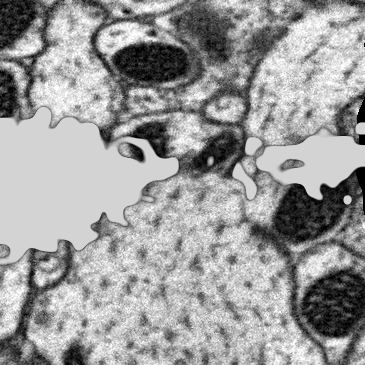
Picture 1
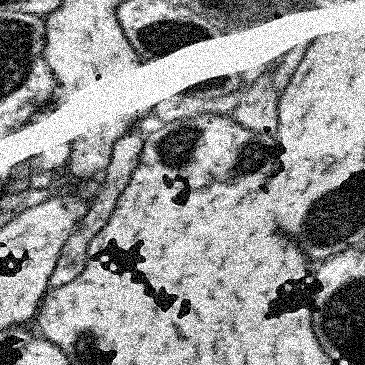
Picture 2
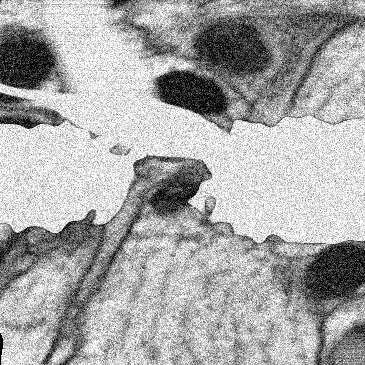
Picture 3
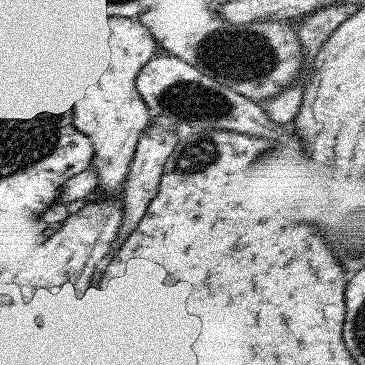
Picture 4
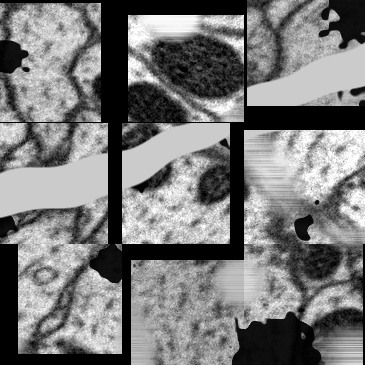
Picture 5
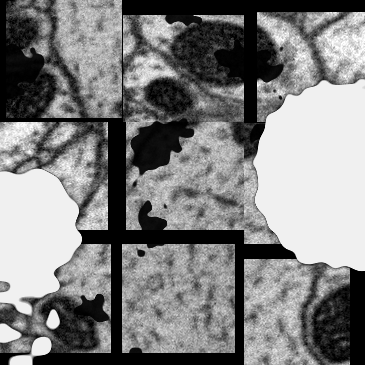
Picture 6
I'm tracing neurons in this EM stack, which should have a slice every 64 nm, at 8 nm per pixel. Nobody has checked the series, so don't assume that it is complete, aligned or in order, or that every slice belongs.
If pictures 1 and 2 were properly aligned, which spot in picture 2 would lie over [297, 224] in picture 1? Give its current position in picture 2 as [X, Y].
[316, 235]

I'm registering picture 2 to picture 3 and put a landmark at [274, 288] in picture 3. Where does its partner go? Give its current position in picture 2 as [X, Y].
[275, 238]

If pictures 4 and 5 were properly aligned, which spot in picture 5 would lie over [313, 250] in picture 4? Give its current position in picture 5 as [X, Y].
[268, 275]

